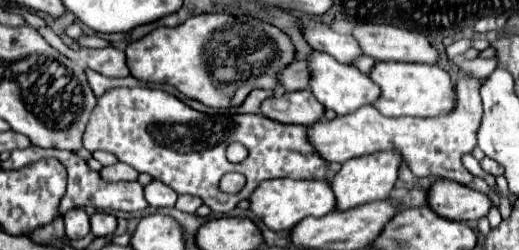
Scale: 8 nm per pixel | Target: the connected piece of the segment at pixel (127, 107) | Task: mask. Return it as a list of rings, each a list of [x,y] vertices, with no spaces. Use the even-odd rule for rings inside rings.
[[[150,87],[108,89],[102,97],[98,97],[98,103],[96,103],[96,107],[90,115],[88,127],[84,131],[82,145],[90,153],[94,153],[94,151],[114,153],[122,163],[134,167],[138,173],[148,173],[152,179],[166,183],[176,193],[180,193],[180,195],[188,193],[188,195],[200,197],[216,213],[232,211],[240,201],[248,199],[252,195],[252,191],[262,181],[278,179],[278,177],[324,179],[326,167],[328,167],[328,163],[314,151],[314,147],[310,147],[310,143],[306,139],[306,127],[302,127],[302,125],[272,123],[272,119],[266,119],[264,115],[206,115],[206,113],[190,109],[186,103],[182,103],[180,99],[176,99],[170,93],[160,91],[160,89],[150,89]],[[232,141],[242,143],[250,151],[250,155],[238,165],[230,163],[224,157],[226,145]],[[228,171],[238,171],[246,177],[246,187],[236,195],[228,195],[218,189],[220,177]]]

